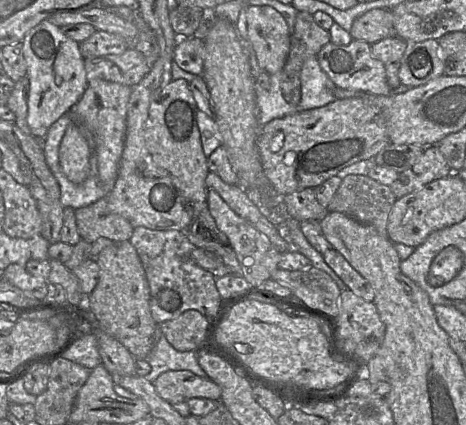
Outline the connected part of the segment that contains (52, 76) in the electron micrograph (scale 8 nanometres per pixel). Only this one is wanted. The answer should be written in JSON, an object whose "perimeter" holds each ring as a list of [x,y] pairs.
{"perimeter":[[[44,19],[30,29],[23,40],[23,55],[29,79],[27,122],[31,135],[42,141],[49,127],[63,114],[71,112],[85,92],[88,81],[80,44],[67,37],[62,29]]]}

